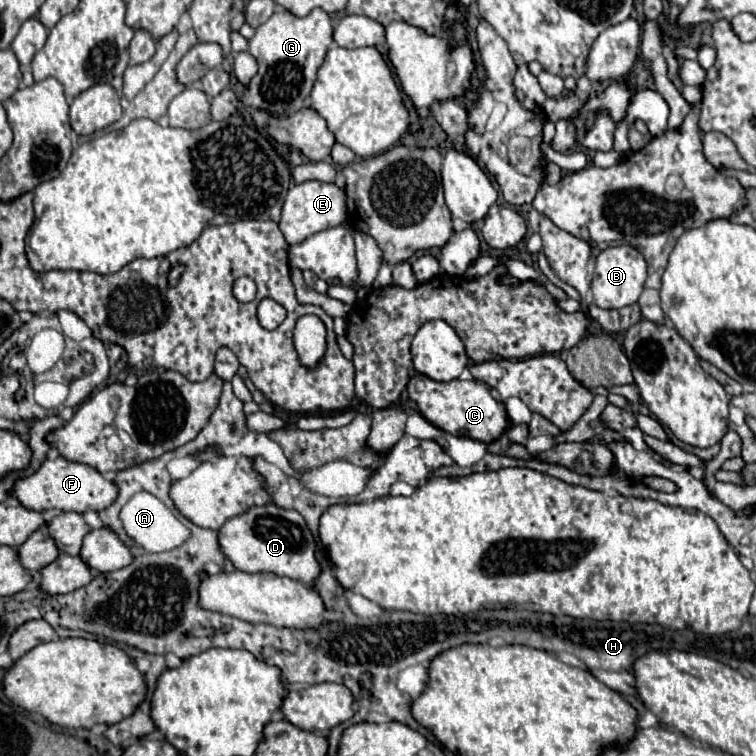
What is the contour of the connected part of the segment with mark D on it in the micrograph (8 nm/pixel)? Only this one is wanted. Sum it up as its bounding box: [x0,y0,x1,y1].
[218,502,320,586]

